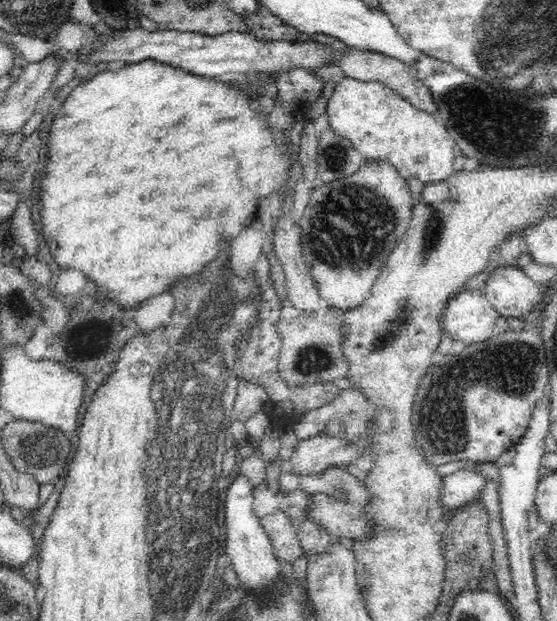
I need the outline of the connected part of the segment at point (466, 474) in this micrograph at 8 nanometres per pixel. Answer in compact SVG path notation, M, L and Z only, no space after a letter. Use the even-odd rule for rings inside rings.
M460 468L451 475L446 475L442 480L442 494L440 505L448 513L481 498L482 490L486 486L486 478L478 471Z

